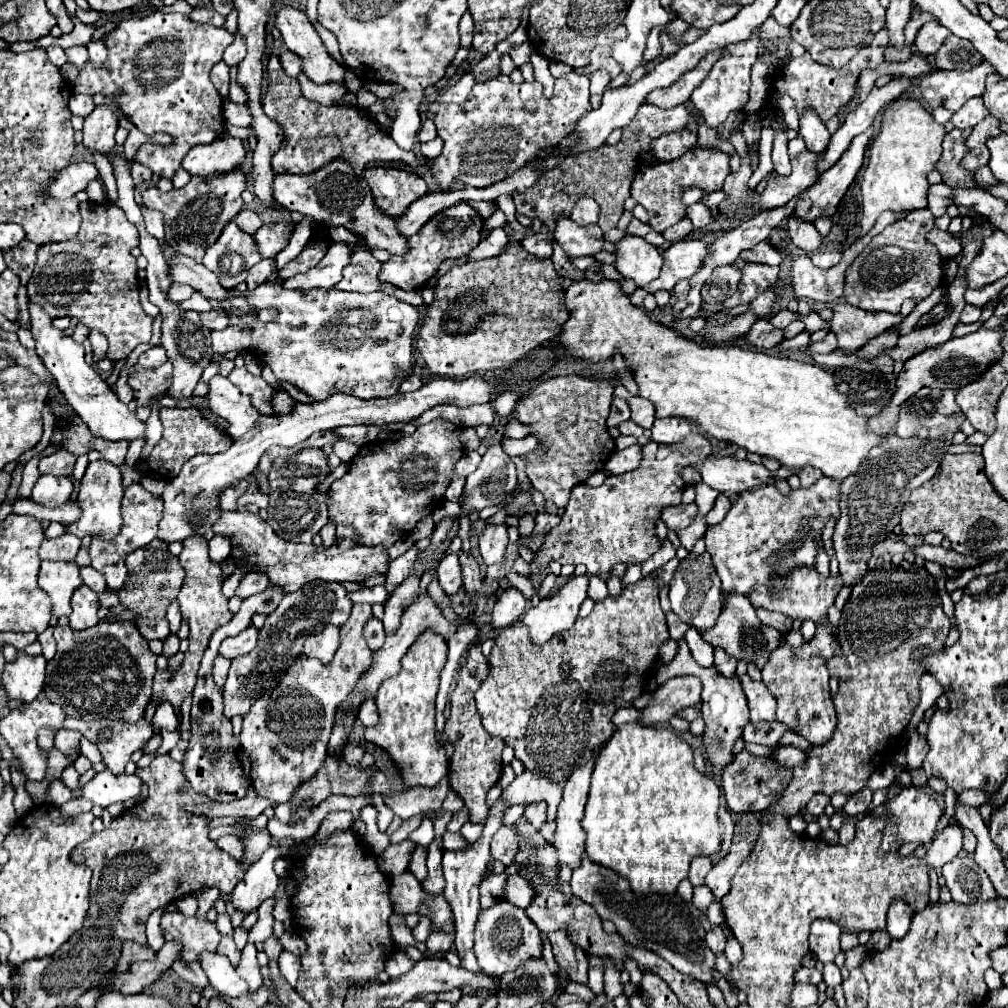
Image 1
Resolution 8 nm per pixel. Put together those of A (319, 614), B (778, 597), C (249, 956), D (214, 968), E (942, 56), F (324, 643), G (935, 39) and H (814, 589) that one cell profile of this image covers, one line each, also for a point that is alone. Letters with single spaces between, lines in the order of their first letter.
A
B H
C
D
E
F
G

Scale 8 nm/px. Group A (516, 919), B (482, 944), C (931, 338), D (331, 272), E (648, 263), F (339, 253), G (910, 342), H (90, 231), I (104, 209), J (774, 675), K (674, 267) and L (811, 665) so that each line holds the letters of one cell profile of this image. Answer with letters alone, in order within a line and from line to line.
A B
C G
D F
E
H I
J L
K

